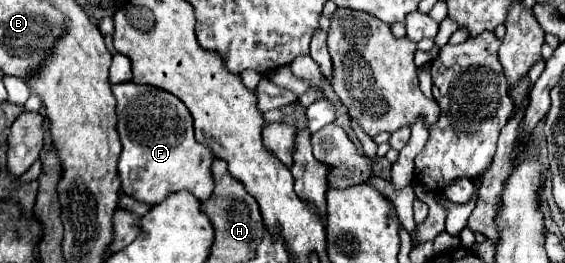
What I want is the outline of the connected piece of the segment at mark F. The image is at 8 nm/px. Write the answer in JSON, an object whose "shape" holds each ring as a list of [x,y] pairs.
{"shape":[[[132,81],[112,85],[112,91],[118,99],[118,135],[122,141],[118,173],[122,191],[136,201],[152,205],[182,189],[194,193],[200,201],[206,201],[214,191],[210,167],[216,155],[208,145],[194,139],[192,117],[186,105],[168,91]]]}

